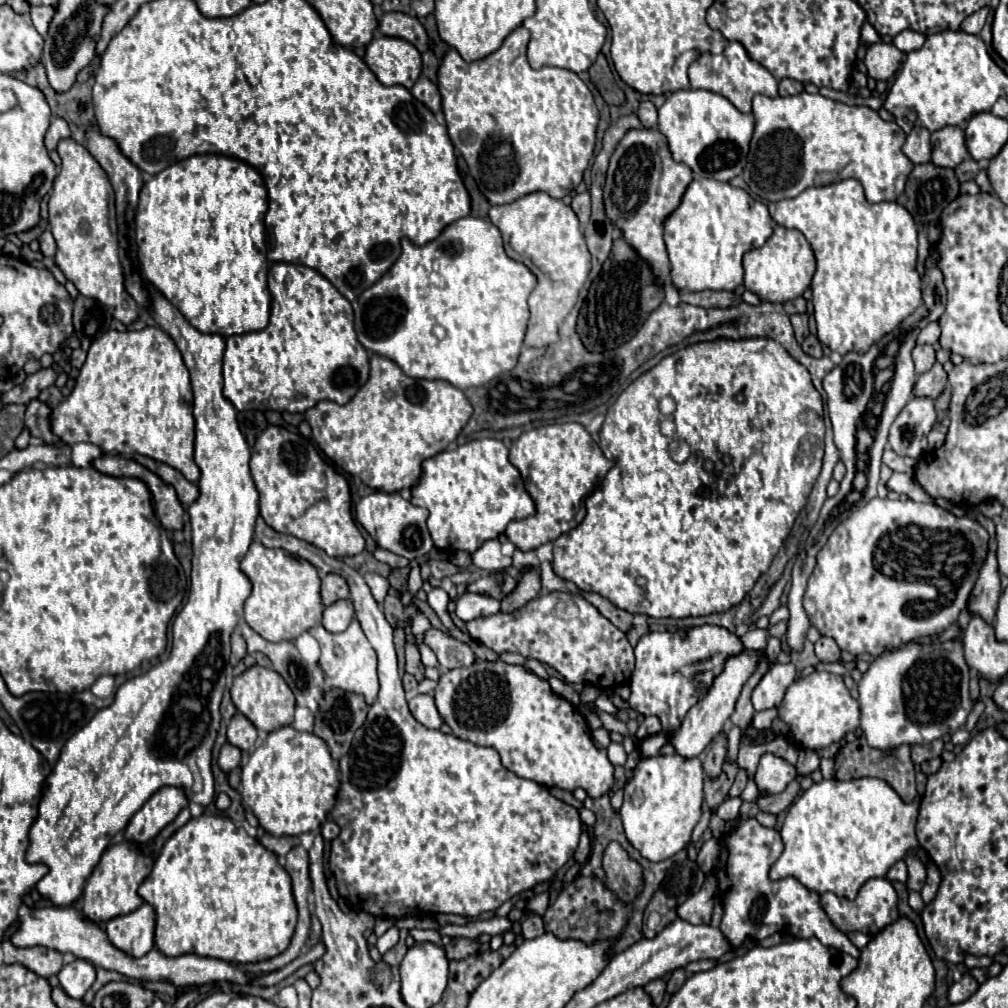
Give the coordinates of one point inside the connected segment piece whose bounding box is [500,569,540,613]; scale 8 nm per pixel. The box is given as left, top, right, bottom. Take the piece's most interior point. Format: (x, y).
(529, 585)

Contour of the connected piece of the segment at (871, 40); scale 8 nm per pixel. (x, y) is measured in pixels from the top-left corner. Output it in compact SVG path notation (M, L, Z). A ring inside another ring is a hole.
M864 23L862 25L862 45L874 45L880 41L880 35L876 33L876 29L870 25L870 23Z

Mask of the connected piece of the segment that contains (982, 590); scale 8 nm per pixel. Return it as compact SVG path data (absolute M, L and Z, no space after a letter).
M988 553L976 587L972 589L972 595L968 599L968 611L970 615L980 615L986 623L994 621L998 597L1000 597L1000 571L996 563L996 553Z

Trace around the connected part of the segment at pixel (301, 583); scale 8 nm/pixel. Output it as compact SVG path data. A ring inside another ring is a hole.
M254 541L242 559L242 573L252 583L252 595L244 603L246 623L266 641L294 641L322 621L324 605L332 605L340 599L348 599L350 591L340 575L328 573L322 577L322 601L320 601L320 577L318 571L304 559L288 555L284 549L268 549L260 541Z

